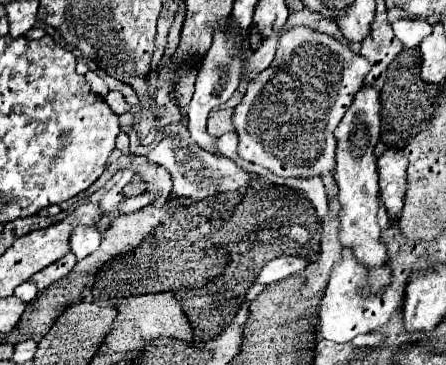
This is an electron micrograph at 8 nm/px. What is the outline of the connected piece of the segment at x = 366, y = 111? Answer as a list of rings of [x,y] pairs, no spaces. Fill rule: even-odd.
[[[361,87],[355,93],[355,99],[345,113],[343,121],[335,129],[337,139],[337,167],[335,179],[339,185],[339,201],[341,201],[341,233],[339,239],[345,247],[351,247],[355,257],[369,267],[369,283],[363,287],[365,293],[381,293],[383,287],[391,281],[391,271],[385,265],[387,251],[381,241],[381,227],[377,223],[379,209],[379,177],[377,177],[377,157],[375,145],[379,143],[381,119],[379,119],[381,103],[379,91],[375,87]]]

